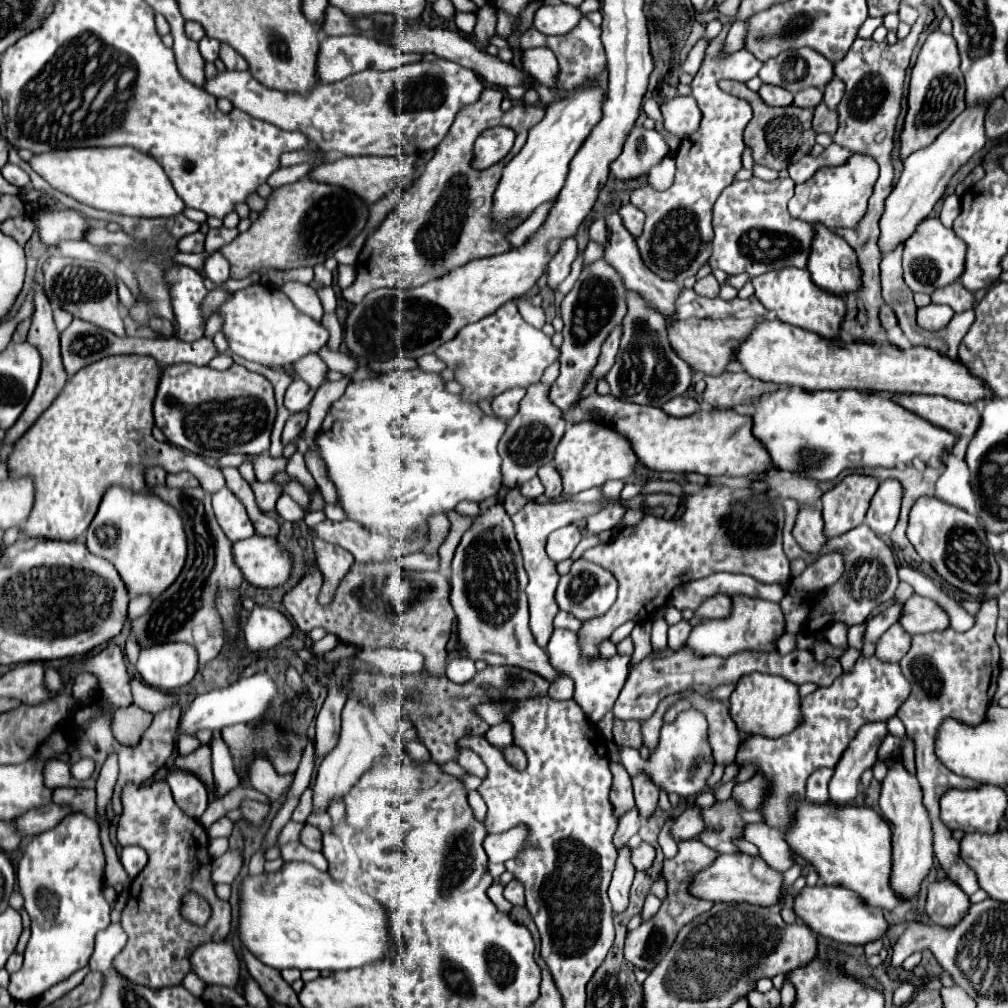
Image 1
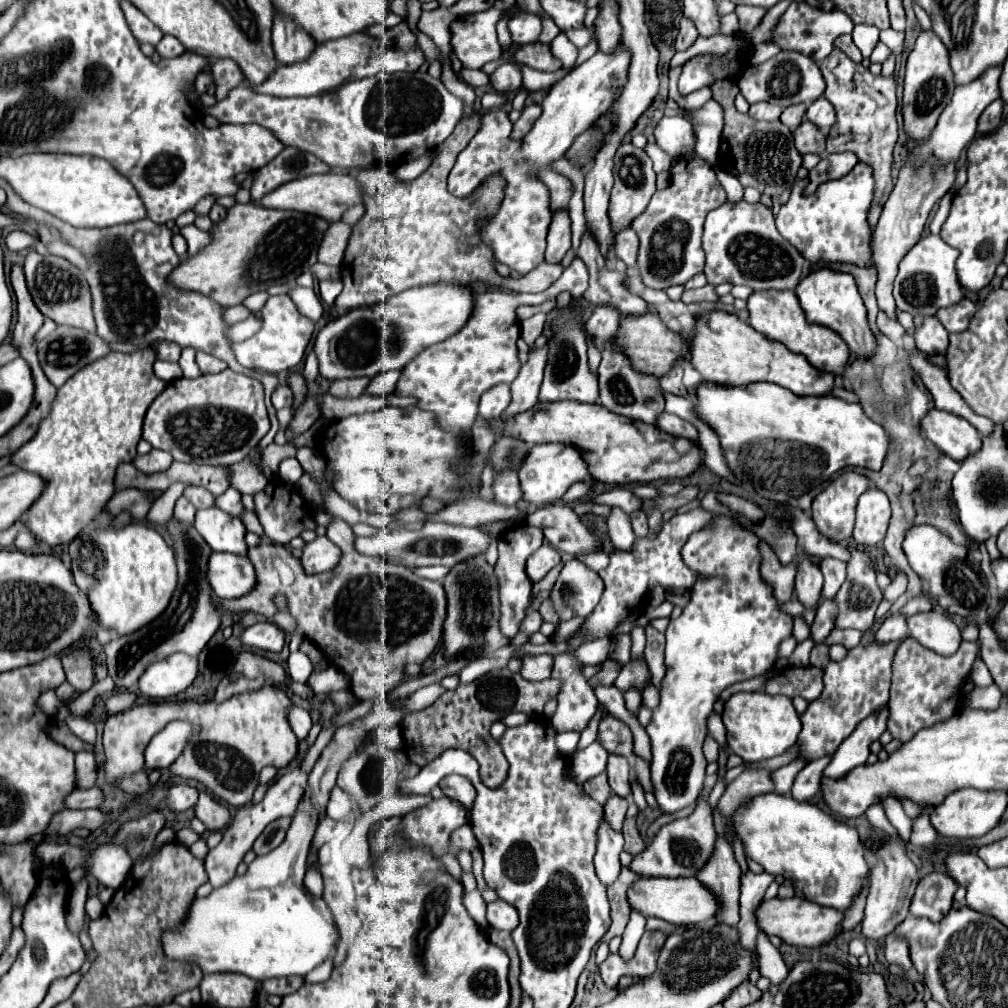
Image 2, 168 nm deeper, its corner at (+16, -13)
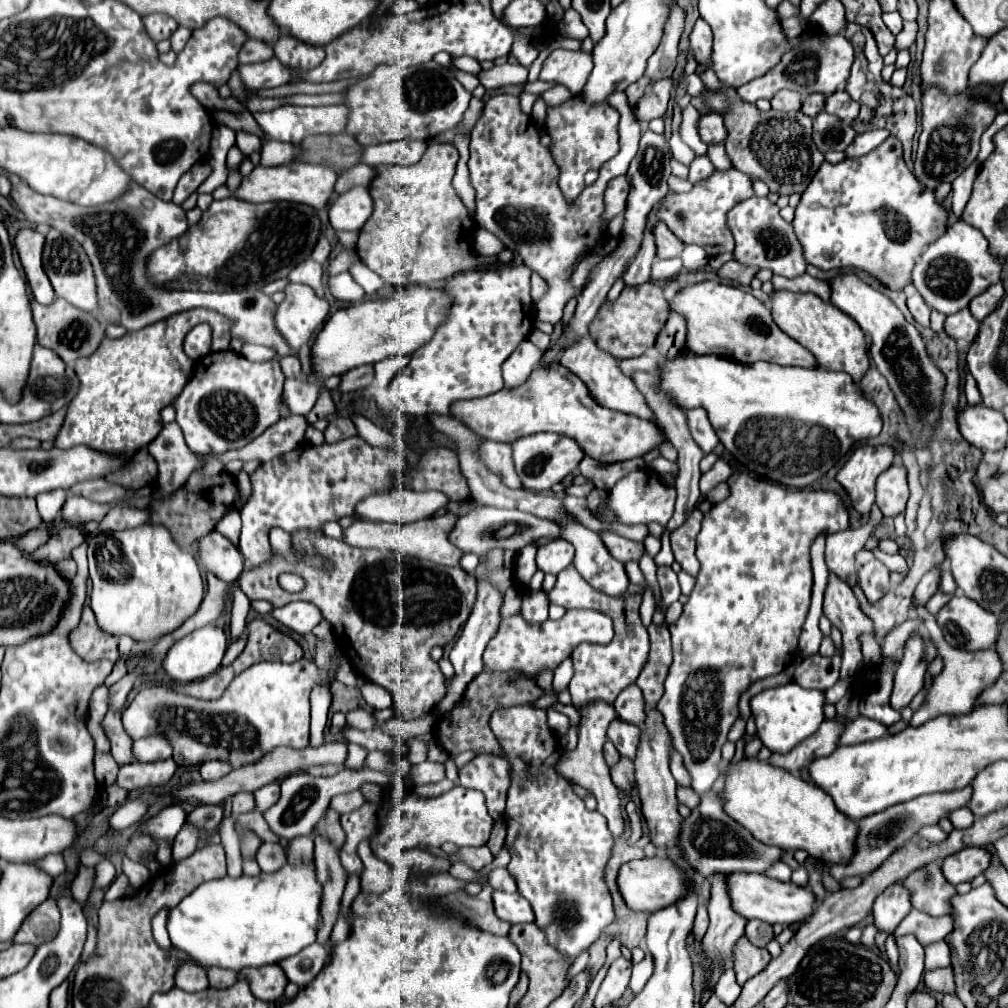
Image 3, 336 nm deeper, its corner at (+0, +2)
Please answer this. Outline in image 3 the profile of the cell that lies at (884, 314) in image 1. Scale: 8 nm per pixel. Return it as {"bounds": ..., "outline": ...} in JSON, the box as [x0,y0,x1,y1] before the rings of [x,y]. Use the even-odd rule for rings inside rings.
{"bounds":[906,293,930,327],"outline":[[[914,293],[914,295],[910,295],[906,299],[906,303],[908,303],[908,309],[910,309],[914,321],[920,323],[922,327],[930,327],[930,309],[924,303],[924,299],[918,293]]]}

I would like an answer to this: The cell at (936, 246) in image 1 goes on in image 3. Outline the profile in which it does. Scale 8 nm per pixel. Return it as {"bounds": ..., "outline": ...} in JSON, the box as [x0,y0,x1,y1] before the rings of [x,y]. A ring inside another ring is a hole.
{"bounds":[912,221,1002,315],"outline":[[[956,221],[920,255],[912,269],[912,283],[928,307],[950,315],[968,307],[972,297],[998,283],[1000,271],[1002,265],[990,255],[988,241],[982,237],[982,233],[964,221]]]}

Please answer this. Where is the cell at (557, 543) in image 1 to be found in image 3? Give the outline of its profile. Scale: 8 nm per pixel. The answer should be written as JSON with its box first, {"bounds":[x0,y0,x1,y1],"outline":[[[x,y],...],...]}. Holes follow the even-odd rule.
{"bounds":[536,539,574,575],"outline":[[[554,539],[554,541],[542,543],[538,547],[538,555],[536,555],[538,569],[542,569],[544,573],[554,573],[554,575],[564,571],[572,563],[572,559],[574,559],[572,543],[568,543],[564,539]]]}

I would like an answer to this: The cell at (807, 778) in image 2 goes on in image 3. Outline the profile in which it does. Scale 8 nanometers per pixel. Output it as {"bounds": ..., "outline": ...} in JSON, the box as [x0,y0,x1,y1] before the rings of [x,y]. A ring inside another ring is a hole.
{"bounds":[838,717,886,747],"outline":[[[858,717],[854,721],[850,721],[844,729],[844,733],[838,739],[838,747],[846,747],[846,745],[858,745],[858,743],[866,743],[872,739],[878,739],[886,733],[886,727],[878,721],[872,721],[868,717]]]}

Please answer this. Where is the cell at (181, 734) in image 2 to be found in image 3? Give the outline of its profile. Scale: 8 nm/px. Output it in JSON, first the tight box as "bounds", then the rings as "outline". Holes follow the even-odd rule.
{"bounds":[134,735,172,761],"outline":[[[150,735],[150,737],[142,737],[140,741],[134,743],[134,753],[136,753],[138,761],[168,759],[168,757],[172,757],[172,745],[168,743],[166,737]]]}

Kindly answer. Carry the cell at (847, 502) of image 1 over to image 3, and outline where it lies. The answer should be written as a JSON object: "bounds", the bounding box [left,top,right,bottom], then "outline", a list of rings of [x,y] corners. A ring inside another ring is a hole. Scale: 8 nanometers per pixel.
{"bounds":[836,445,896,515],"outline":[[[860,445],[836,475],[836,481],[844,487],[850,505],[860,515],[870,515],[874,505],[876,477],[892,465],[894,453],[896,451],[886,445],[884,447]]]}

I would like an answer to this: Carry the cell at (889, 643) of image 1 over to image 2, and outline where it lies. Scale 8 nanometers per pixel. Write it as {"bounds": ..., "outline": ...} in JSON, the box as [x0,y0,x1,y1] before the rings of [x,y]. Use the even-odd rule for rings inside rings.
{"bounds":[876,614,908,642],"outline":[[[892,614],[884,620],[880,630],[876,632],[876,640],[880,642],[892,642],[892,640],[902,640],[908,634],[906,628],[906,616],[904,614]]]}

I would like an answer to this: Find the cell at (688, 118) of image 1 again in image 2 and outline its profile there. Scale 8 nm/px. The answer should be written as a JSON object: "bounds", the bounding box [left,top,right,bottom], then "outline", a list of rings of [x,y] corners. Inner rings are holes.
{"bounds":[654,116,696,158],"outline":[[[664,116],[658,122],[654,136],[658,146],[672,158],[680,158],[684,156],[684,152],[692,152],[696,142],[692,124],[688,124],[688,120],[680,116],[672,116],[672,118]]]}

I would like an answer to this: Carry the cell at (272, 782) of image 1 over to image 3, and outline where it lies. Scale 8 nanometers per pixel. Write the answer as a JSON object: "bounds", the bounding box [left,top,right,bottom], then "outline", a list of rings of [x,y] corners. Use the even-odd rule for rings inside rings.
{"bounds":[122,661,330,769],"outline":[[[262,661],[240,673],[230,689],[216,701],[176,695],[164,685],[146,687],[124,709],[122,723],[134,741],[146,735],[168,737],[178,765],[196,767],[204,761],[220,759],[228,761],[232,769],[240,769],[260,761],[276,747],[308,747],[310,691],[316,681],[330,685],[330,677],[322,675],[314,661]]]}

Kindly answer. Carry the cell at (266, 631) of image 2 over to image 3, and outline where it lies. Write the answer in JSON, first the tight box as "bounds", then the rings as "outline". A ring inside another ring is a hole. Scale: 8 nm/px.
{"bounds":[272,601,322,635],"outline":[[[296,601],[296,603],[288,603],[284,607],[278,607],[272,611],[272,617],[278,623],[282,623],[284,627],[288,627],[300,635],[310,633],[322,621],[320,611],[312,603],[306,603],[306,601]]]}

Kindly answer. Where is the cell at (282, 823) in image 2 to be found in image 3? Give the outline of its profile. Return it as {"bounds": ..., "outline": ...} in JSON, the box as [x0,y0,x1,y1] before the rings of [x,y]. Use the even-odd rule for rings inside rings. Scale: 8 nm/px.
{"bounds":[264,767,388,839],"outline":[[[362,767],[358,771],[340,771],[334,777],[314,777],[308,773],[292,773],[286,779],[282,779],[282,797],[268,813],[264,813],[266,823],[280,839],[296,839],[302,835],[312,835],[312,829],[320,821],[324,809],[328,809],[330,799],[338,793],[350,793],[354,789],[360,789],[364,783],[376,783],[376,785],[388,785],[388,777],[380,777],[380,773],[372,773],[368,767]]]}

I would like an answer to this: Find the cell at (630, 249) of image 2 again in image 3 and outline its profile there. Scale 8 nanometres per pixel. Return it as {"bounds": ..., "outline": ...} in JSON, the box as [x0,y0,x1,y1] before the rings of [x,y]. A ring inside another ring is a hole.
{"bounds":[652,221,684,259],"outline":[[[662,221],[654,223],[652,235],[656,241],[656,259],[672,259],[682,253],[684,247],[676,241],[676,237],[672,237],[672,233],[668,233],[668,227]]]}

